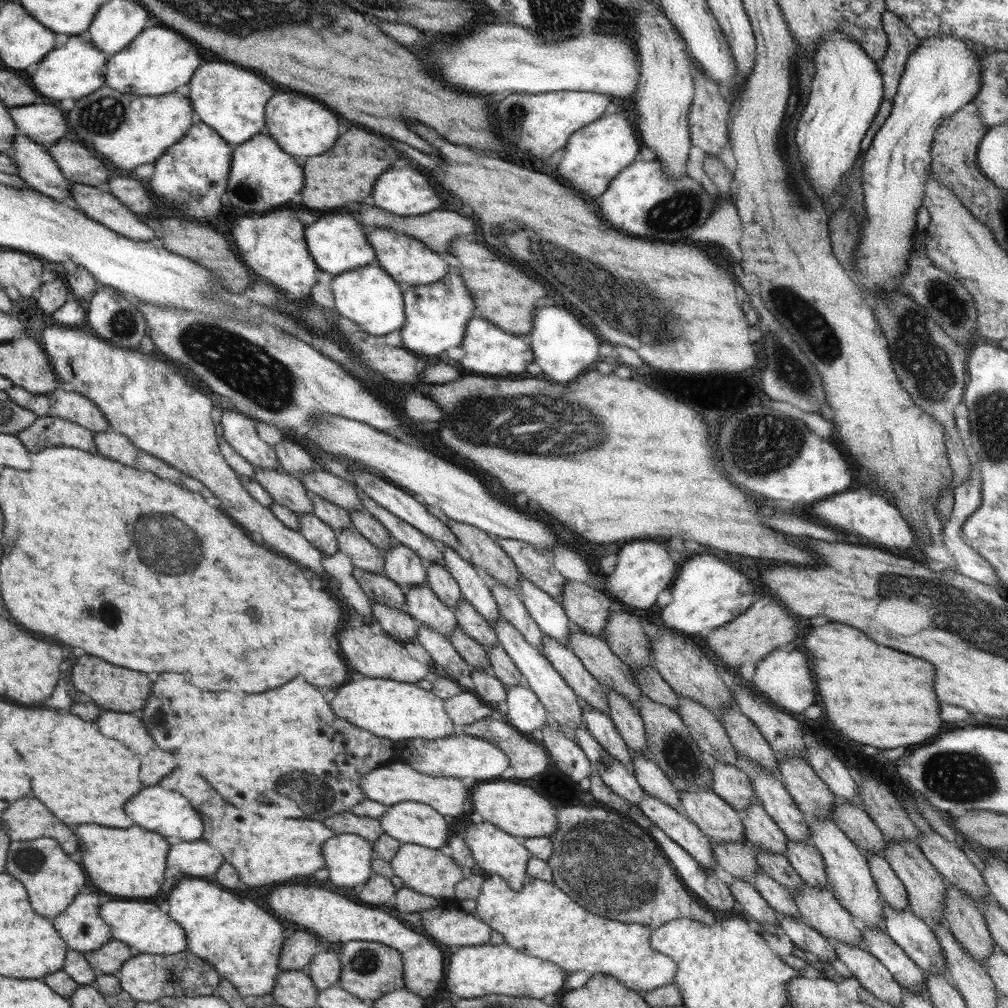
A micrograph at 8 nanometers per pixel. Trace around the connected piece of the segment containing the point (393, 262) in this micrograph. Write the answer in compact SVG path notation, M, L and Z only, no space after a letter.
M376 227L372 232L368 232L367 236L368 241L372 244L372 249L376 250L378 266L401 286L419 287L420 285L436 283L450 273L448 270L450 266L444 260L440 260L440 256L436 252L428 249L428 246L420 241L404 235L404 233Z

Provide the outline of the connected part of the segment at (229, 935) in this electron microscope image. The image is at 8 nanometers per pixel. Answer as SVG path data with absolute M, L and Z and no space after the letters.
M185 877L176 888L171 888L170 896L164 894L164 900L168 900L168 916L171 916L186 933L186 951L211 964L243 997L271 994L282 972L279 956L282 954L284 942L284 924L276 915L268 914L256 902L248 898L238 898L236 894L222 890L222 886L202 880L202 877Z

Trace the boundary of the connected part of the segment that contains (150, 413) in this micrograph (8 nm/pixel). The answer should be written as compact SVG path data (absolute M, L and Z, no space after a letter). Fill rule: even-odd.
M50 322L48 328L42 332L42 344L44 344L51 364L55 366L55 374L60 377L61 382L71 384L74 386L74 392L88 397L107 417L110 430L127 436L142 452L159 457L160 460L177 468L180 472L203 482L204 486L210 488L214 496L220 500L218 507L228 517L232 517L236 524L247 528L248 532L258 536L266 548L272 548L274 552L280 552L282 556L294 559L296 564L311 570L324 583L328 582L326 579L328 573L322 562L322 550L316 548L299 530L291 529L274 516L271 508L262 506L248 494L248 491L240 484L238 474L234 474L234 470L228 466L220 454L221 450L218 450L216 428L210 418L210 412L214 408L212 400L206 398L202 392L194 390L192 386L188 386L186 380L182 378L182 374L176 374L168 362L146 358L148 354L140 352L138 348L115 346L108 340L88 333L81 326L70 327Z

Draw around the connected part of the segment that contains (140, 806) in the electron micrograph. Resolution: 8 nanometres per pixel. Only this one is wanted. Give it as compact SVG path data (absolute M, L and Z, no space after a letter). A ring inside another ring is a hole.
M150 786L128 802L127 815L131 817L134 825L146 828L150 832L157 832L168 839L177 842L198 841L203 838L204 823L196 807L190 806L190 802L178 792L162 790L160 786Z

